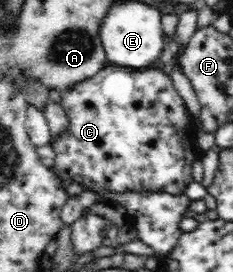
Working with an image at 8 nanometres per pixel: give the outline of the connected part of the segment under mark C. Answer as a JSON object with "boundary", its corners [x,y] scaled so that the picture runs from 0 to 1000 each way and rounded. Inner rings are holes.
{"boundary":[[[472,243],[421,261],[395,287],[348,294],[343,305],[318,309],[305,324],[283,324],[258,342],[258,390],[275,401],[283,430],[292,430],[292,471],[258,493],[258,500],[223,500],[215,537],[232,548],[232,643],[249,647],[249,688],[288,706],[288,684],[300,673],[335,673],[361,688],[386,688],[395,702],[421,702],[429,724],[455,695],[489,702],[494,710],[524,710],[541,702],[584,706],[717,706],[730,717],[777,717],[790,710],[807,676],[828,662],[824,603],[837,588],[858,588],[876,574],[876,551],[837,529],[833,471],[820,456],[820,430],[798,390],[794,368],[773,353],[773,342],[747,324],[734,279],[712,272],[687,246],[644,246],[579,254],[567,246],[515,250],[515,243]]]}

